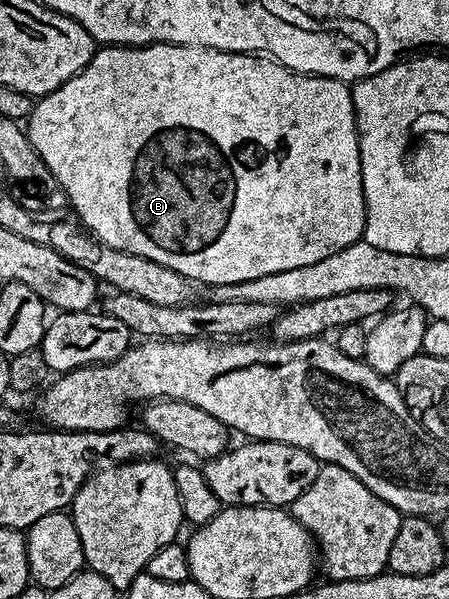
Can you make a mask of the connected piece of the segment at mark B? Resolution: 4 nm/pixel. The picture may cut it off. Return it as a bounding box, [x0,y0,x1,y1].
[27,45,365,287]

